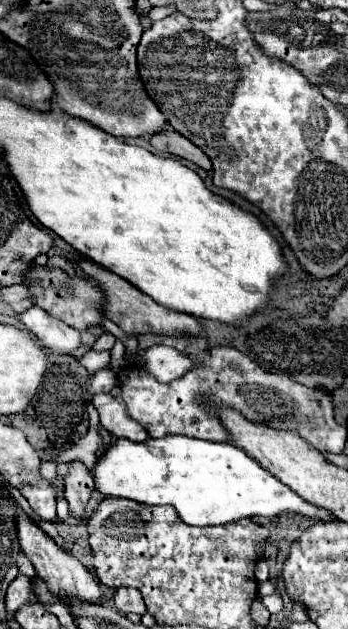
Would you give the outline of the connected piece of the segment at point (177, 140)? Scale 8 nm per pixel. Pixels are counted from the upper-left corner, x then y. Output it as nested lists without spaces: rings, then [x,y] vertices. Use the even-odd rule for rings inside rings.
[[[166,127],[160,135],[154,135],[154,137],[150,139],[150,145],[152,145],[156,151],[170,153],[170,155],[176,155],[176,157],[182,157],[182,159],[188,159],[188,161],[196,163],[200,169],[212,171],[212,163],[210,163],[210,159],[204,155],[204,151],[200,151],[192,141],[188,141],[186,137],[182,137],[180,133],[176,133],[176,131],[170,129],[170,127]]]

